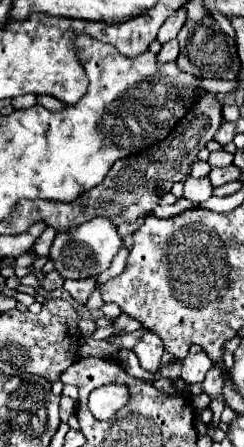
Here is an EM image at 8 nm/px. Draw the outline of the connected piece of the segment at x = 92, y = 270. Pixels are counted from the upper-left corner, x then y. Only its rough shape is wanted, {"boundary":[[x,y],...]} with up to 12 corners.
{"boundary":[[108,218],[56,234],[48,260],[68,280],[102,274],[120,250]]}

